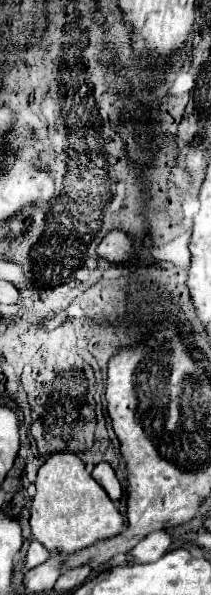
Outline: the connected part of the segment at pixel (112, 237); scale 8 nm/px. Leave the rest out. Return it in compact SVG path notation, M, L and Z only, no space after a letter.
M114 229L106 235L106 239L100 243L98 247L98 253L106 259L106 261L128 261L130 257L134 257L134 247L132 247L132 241L126 233Z

